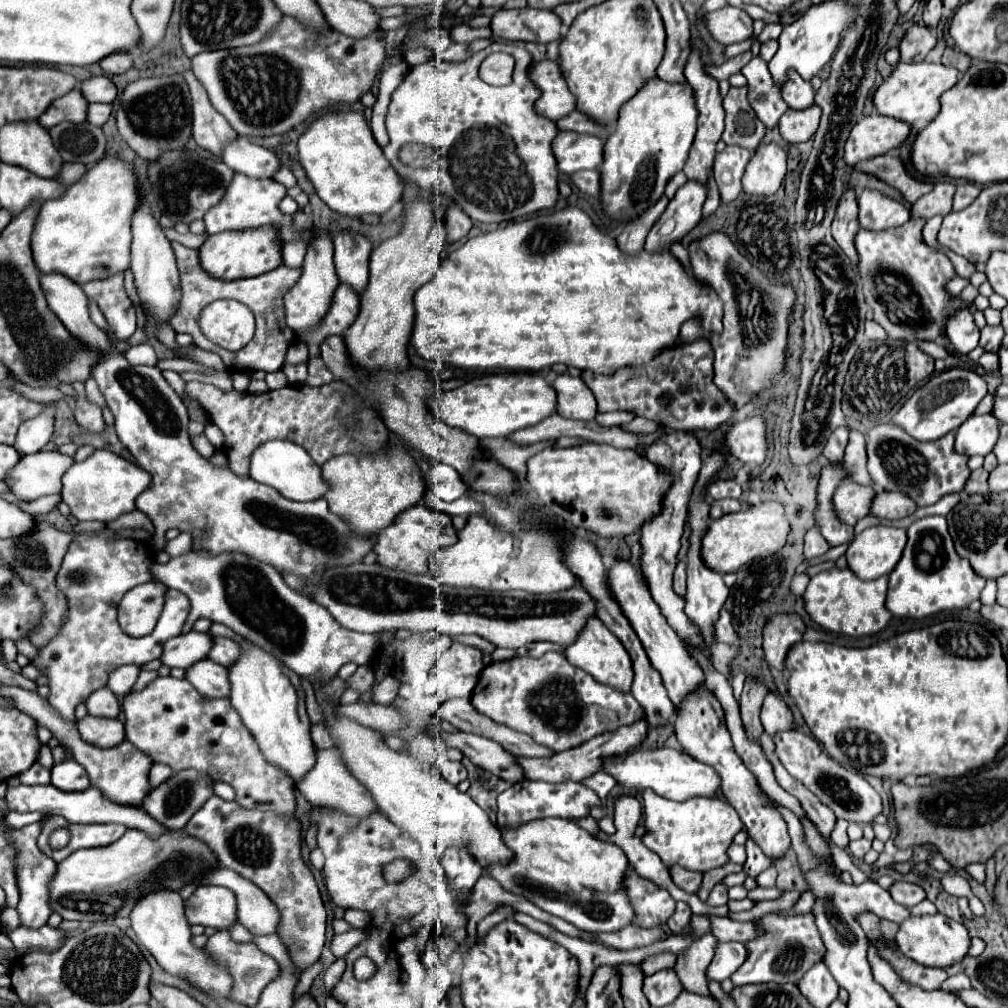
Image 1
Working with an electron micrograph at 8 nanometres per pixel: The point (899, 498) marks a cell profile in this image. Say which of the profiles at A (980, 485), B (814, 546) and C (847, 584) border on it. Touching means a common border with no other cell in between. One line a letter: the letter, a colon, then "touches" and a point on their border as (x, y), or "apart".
A: apart
B: apart
C: apart

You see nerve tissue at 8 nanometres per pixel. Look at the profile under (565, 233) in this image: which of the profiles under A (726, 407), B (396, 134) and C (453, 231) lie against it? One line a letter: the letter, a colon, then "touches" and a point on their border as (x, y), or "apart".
A: touches (627, 365)
B: touches (524, 217)
C: touches (464, 239)

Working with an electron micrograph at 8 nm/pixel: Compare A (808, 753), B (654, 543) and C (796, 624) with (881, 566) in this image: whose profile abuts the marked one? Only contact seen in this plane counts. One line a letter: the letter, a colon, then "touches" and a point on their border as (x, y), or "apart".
A: apart
B: apart
C: apart

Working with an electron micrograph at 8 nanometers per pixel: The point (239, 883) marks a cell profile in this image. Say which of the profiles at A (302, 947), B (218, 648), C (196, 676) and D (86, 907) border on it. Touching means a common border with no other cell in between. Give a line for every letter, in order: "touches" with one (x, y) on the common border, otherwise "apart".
A: touches (260, 888)
B: apart
C: apart
D: touches (209, 873)

